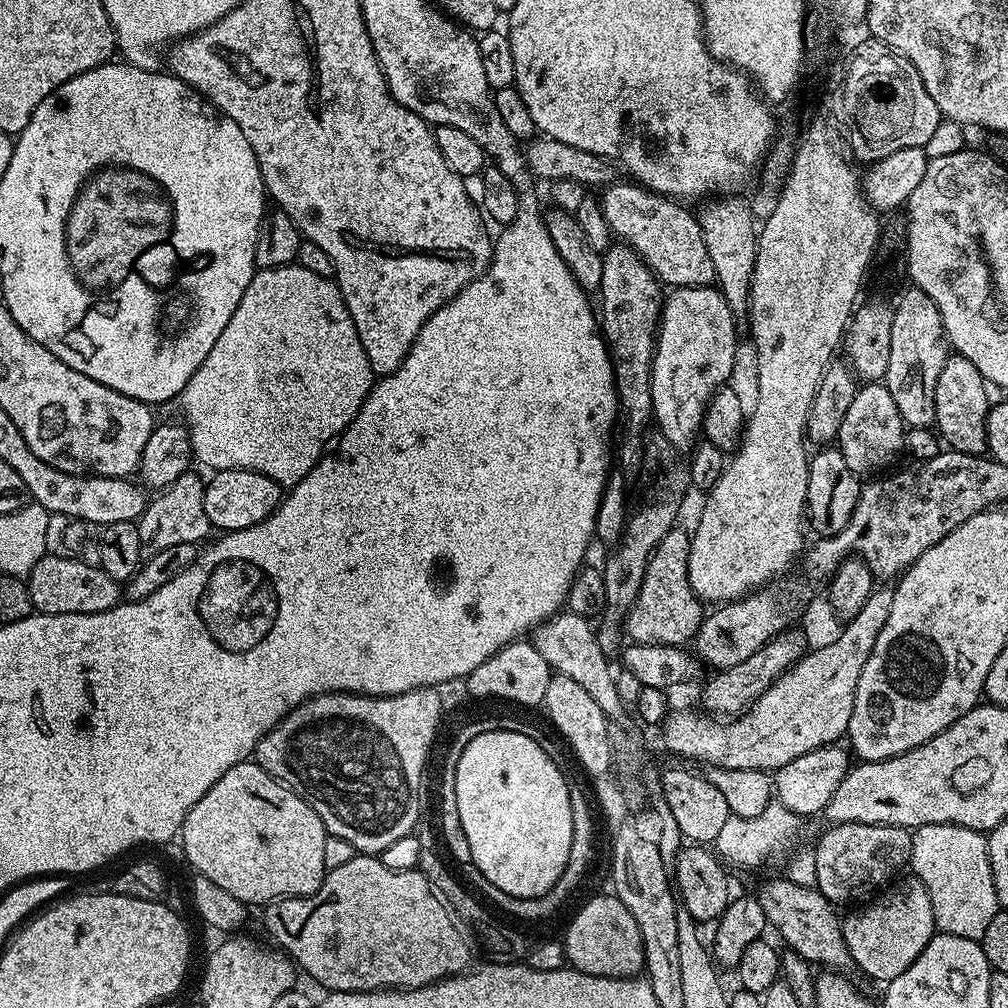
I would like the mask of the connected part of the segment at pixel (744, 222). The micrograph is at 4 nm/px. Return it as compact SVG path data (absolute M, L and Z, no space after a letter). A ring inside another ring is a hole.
M728 194L713 199L708 202L713 204L705 203L705 208L698 212L702 238L706 241L706 250L710 250L710 262L714 266L715 283L726 298L726 306L730 306L732 317L736 320L736 331L740 334L747 333L750 328L752 275L758 239L758 224L752 221L752 208L742 197L740 194Z

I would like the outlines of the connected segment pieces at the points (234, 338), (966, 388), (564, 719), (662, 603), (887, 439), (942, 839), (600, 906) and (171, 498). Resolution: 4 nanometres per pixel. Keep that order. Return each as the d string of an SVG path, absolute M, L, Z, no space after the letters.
M287 264L281 268L261 268L253 276L250 286L246 286L246 294L238 302L238 310L230 314L226 320L226 330L218 334L218 342L214 342L210 354L206 354L206 362L194 370L189 380L184 381L184 389L178 397L182 423L187 428L189 440L192 443L192 455L197 461L208 467L208 470L254 470L258 474L266 474L266 478L274 478L281 489L294 487L314 466L321 456L325 455L328 443L331 445L348 428L348 423L355 418L362 402L368 396L374 383L374 373L366 358L366 350L362 350L362 342L358 338L358 330L354 326L354 318L350 318L350 310L340 293L340 287L335 279L314 274L303 268L301 264Z
M955 354L949 355L946 366L942 366L942 374L938 374L938 386L934 390L934 428L951 451L967 456L983 456L987 453L986 418L990 407L988 391L989 385L982 378L982 374L978 374L978 366L974 366L974 362Z
M553 675L550 686L546 686L546 698L544 699L542 708L543 711L548 711L547 719L550 721L552 727L559 733L561 739L568 744L568 747L572 749L572 755L575 757L577 765L581 769L583 767L593 778L604 778L609 775L611 768L614 768L614 762L612 766L612 753L614 753L614 747L610 742L610 735L607 734L607 720L609 713L604 710L603 706L583 688L585 686L581 681L575 681L571 678L564 677L562 675Z
M671 528L648 559L648 569L642 578L640 593L628 611L626 621L627 635L635 643L687 645L695 637L700 621L706 615L705 605L688 581L690 536L682 528Z
M868 382L857 391L850 410L846 410L846 418L842 418L838 447L852 472L876 474L902 452L905 431L905 422L898 414L898 406L894 406L894 398L890 398L890 390L883 383Z
M957 824L918 826L912 832L910 868L916 871L913 872L915 879L920 880L930 894L930 906L934 906L934 922L939 931L971 940L980 940L984 937L986 926L990 926L990 918L994 918L994 914L1001 911L998 894L994 890L988 837L985 833Z
M607 895L586 901L569 922L568 929L562 935L567 963L576 971L591 976L609 976L619 980L639 977L645 966L644 943L638 922L634 922L634 914L622 906L618 897Z
M189 470L184 472L173 484L157 491L149 499L148 509L140 515L138 521L145 553L161 552L170 546L182 546L182 542L199 545L200 540L209 539L208 532L213 531L213 526L206 518L204 509L205 483L205 477L200 477L196 470Z

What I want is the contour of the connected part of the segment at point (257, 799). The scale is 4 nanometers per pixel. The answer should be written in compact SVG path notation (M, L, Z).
M255 762L230 766L202 798L186 814L182 829L184 856L196 867L201 876L210 878L214 886L234 894L245 906L263 906L285 896L309 896L318 890L323 882L326 869L322 862L328 831L322 818L300 795L272 777Z

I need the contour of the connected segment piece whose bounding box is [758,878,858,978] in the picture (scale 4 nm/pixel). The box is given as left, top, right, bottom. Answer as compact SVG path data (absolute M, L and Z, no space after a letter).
M786 878L780 880L768 880L764 884L764 889L758 892L758 899L762 906L762 912L768 919L768 928L774 930L788 943L787 947L791 951L797 952L803 960L808 961L809 965L817 966L824 970L839 972L840 975L849 978L857 975L858 969L850 950L844 941L844 929L842 927L841 917L836 917L837 909L832 905L824 895L815 888L803 888Z

